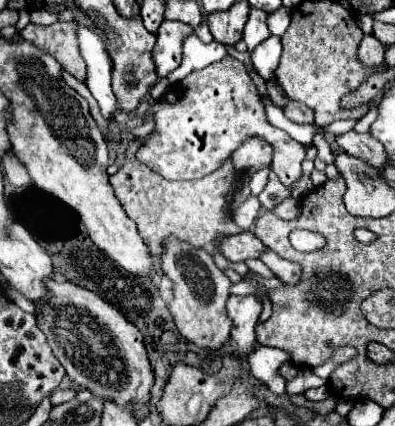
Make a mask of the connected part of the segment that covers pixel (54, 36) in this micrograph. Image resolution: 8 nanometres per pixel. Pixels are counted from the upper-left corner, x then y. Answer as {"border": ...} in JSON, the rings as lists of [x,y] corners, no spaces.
{"border":[[[77,21],[67,23],[53,23],[53,25],[35,25],[29,23],[21,35],[23,39],[29,39],[37,47],[49,51],[59,63],[81,83],[87,83],[87,65],[79,51],[79,39],[77,39]]]}

